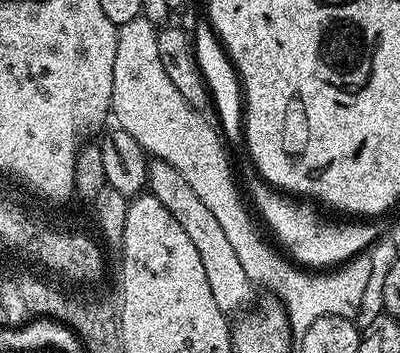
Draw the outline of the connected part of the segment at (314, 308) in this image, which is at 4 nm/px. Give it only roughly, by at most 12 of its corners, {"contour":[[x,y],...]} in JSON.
{"contour":[[154,24],[117,30],[111,114],[174,165],[293,336],[355,320],[371,254],[323,273],[276,255],[221,132],[162,69]]}

